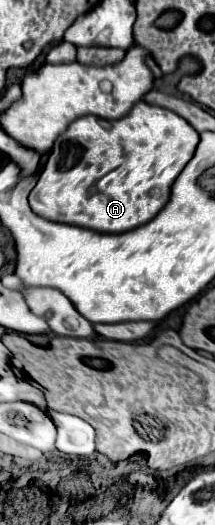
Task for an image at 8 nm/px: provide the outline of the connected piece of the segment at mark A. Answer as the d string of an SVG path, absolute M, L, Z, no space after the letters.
M137 102L131 112L119 120L101 120L97 116L79 116L53 142L47 154L37 186L29 194L31 208L53 222L73 224L95 232L127 232L147 224L169 200L171 186L187 162L193 158L199 134L171 110Z

